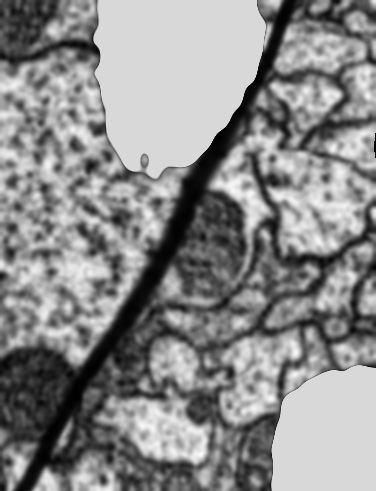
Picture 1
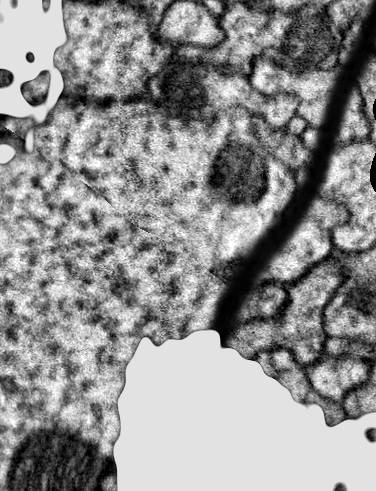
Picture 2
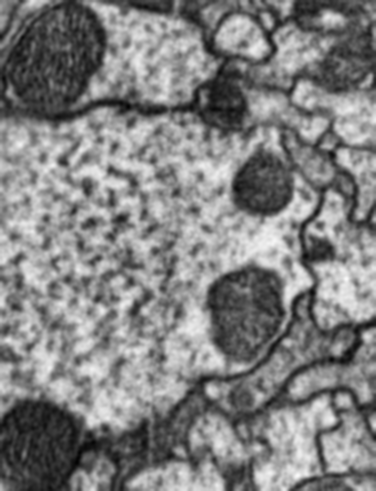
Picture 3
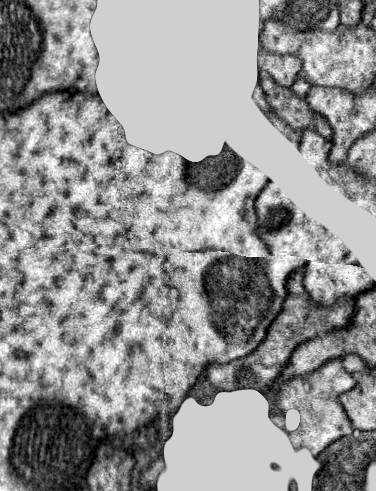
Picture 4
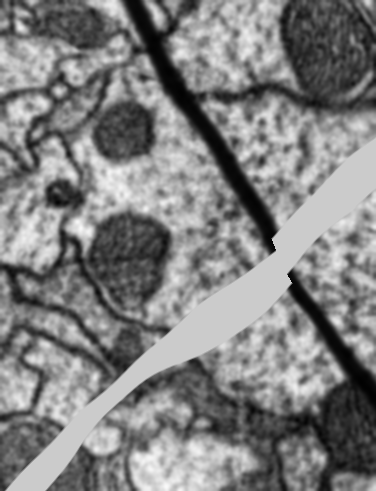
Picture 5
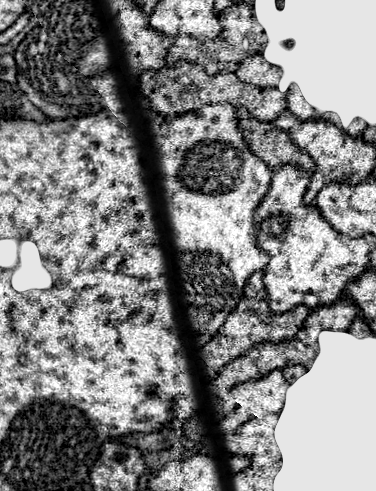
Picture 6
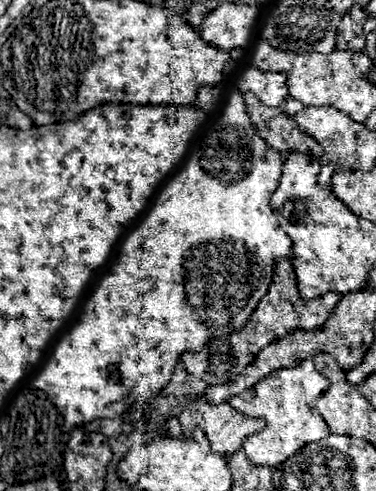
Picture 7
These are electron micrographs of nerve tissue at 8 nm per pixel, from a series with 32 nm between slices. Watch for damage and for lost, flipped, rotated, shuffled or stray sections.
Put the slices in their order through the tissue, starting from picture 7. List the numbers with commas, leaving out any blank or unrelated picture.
7, 6, 5, 4, 3, 2, 1

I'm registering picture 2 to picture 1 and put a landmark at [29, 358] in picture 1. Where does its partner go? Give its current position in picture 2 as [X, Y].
[49, 437]

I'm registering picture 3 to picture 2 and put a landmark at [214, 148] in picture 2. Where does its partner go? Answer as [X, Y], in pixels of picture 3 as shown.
[246, 156]

